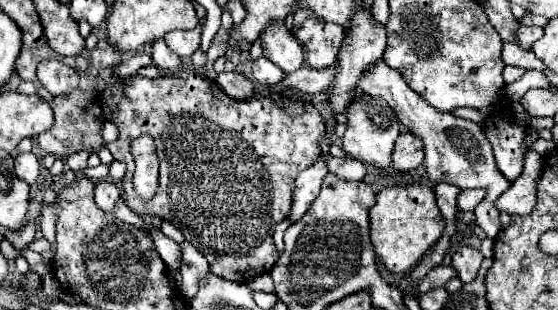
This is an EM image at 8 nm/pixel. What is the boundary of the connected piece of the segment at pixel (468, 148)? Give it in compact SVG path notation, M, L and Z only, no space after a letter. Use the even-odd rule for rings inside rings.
M383 60L364 74L362 80L357 83L357 88L372 97L383 98L395 110L399 122L405 128L409 128L409 132L423 138L425 142L425 164L423 166L425 166L427 178L433 184L445 182L461 190L483 188L487 192L487 196L473 210L475 224L481 226L489 238L495 238L501 232L499 210L495 208L495 200L511 186L511 182L507 182L507 178L499 174L491 144L485 132L481 130L481 126L471 120L457 118L451 112L437 112L415 90L411 90L411 86L405 82L399 71L389 68Z

